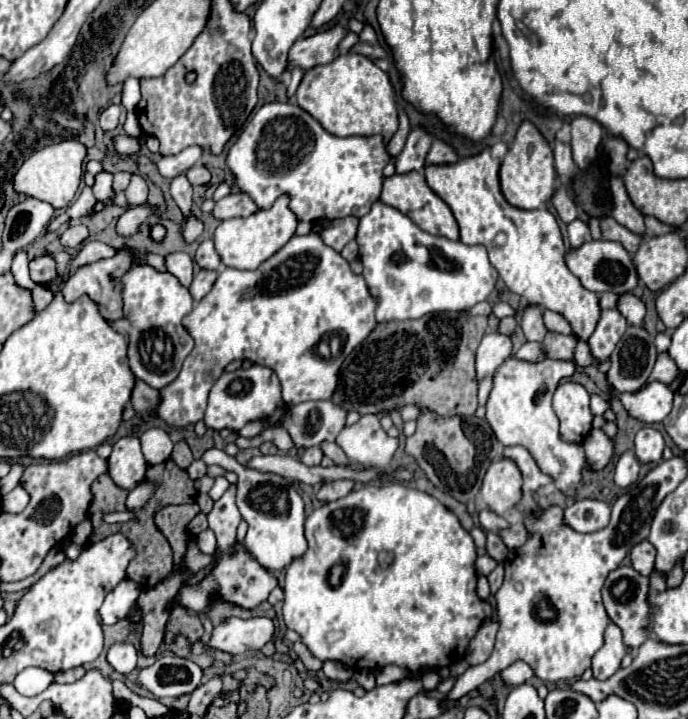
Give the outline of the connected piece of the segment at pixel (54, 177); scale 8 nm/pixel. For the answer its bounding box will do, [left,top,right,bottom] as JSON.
[13,141,85,209]

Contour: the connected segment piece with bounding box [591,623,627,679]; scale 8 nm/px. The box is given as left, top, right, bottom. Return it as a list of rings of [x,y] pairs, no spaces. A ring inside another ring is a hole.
[[[609,623],[605,629],[605,643],[603,647],[593,655],[593,677],[595,679],[609,679],[621,665],[621,659],[625,655],[625,645],[621,631],[615,623]]]

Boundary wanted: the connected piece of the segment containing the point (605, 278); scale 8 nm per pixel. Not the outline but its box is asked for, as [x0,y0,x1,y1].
[565,241,639,293]

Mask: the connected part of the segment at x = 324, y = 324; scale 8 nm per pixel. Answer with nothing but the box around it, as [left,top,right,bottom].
[159,233,379,427]

